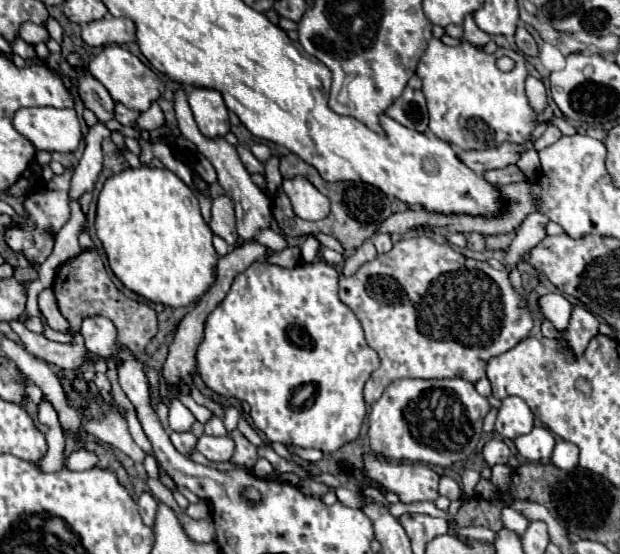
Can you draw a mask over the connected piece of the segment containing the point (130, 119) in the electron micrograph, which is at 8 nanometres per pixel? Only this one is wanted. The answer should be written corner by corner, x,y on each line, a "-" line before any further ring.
116,104
116,120
118,120
122,126
132,126
132,128
138,128
138,126
136,126
136,118
138,118
138,112
128,110
126,106

